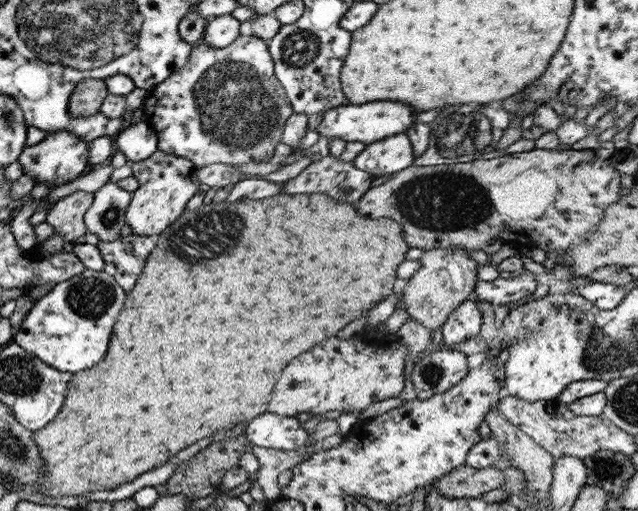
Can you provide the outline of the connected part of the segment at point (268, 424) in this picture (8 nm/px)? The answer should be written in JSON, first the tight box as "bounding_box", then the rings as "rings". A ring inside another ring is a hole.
{"bounding_box":[245,411,310,450],"rings":[[[270,411],[247,422],[245,433],[255,446],[275,450],[296,450],[310,437],[310,432],[296,417],[280,416]]]}

